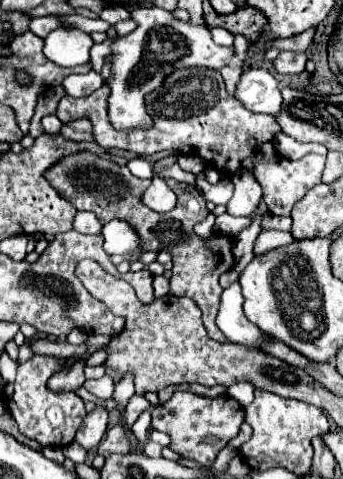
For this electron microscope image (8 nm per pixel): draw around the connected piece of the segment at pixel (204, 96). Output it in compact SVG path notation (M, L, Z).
M189 67L171 73L159 91L147 95L147 111L153 117L149 131L115 131L107 119L107 87L103 85L95 93L75 99L65 95L59 101L57 117L69 123L77 117L87 115L93 123L95 139L101 147L119 147L139 157L153 155L159 151L181 151L199 155L219 171L235 173L241 167L251 171L263 187L263 201L273 215L291 215L291 209L305 197L309 187L322 182L326 157L309 153L297 161L283 159L273 147L273 135L279 131L279 123L273 115L251 113L237 99L229 97L219 71L207 67Z

